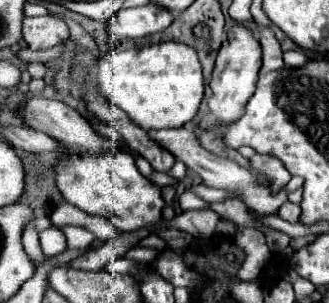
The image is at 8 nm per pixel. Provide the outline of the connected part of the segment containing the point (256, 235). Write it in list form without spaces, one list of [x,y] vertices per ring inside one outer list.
[[[241,228],[234,242],[245,252],[245,260],[238,271],[238,278],[246,282],[252,280],[260,272],[265,262],[273,258],[273,253],[266,243],[263,233],[254,228]]]

